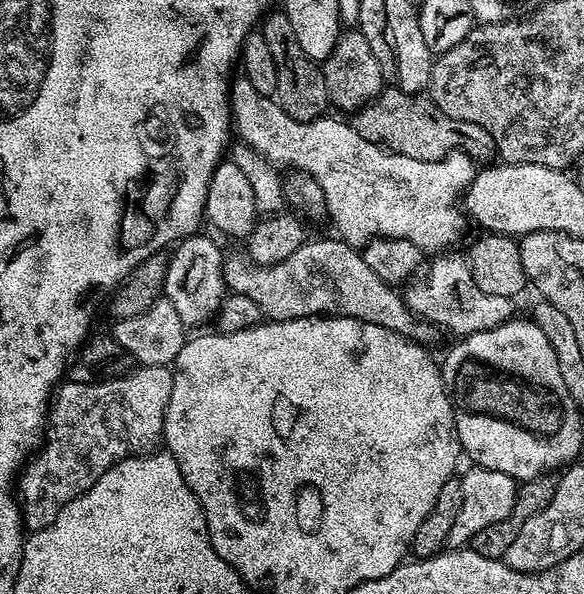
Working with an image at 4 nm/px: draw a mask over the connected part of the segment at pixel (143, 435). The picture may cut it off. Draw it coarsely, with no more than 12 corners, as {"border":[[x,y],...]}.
{"border":[[172,370],[54,390],[22,466],[28,530],[160,448]]}

